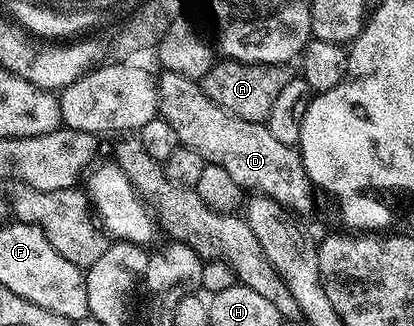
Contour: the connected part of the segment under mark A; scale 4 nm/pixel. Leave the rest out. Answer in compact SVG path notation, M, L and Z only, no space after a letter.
M216 60L199 79L204 94L214 100L226 112L238 116L242 120L267 123L270 108L274 108L274 100L282 93L282 88L294 76L287 65L278 62L236 62L233 60Z

